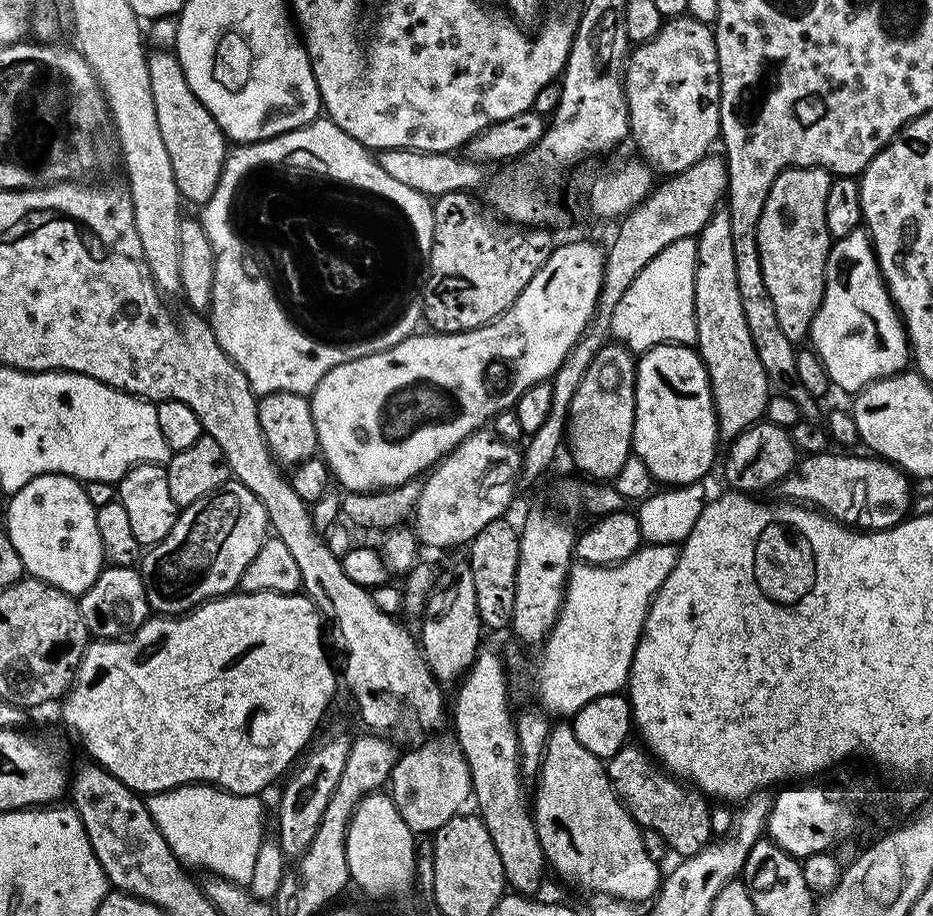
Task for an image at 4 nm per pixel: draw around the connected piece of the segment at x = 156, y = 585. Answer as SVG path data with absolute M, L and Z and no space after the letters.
M229 482L217 492L198 498L177 515L170 532L143 557L149 609L162 616L182 616L207 600L229 595L250 566L250 558L258 554L269 536L264 503L246 485Z

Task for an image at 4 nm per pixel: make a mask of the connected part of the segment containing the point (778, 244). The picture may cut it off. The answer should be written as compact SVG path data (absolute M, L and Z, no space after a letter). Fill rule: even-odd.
M788 168L778 174L778 178L770 186L770 194L758 222L758 250L762 274L766 278L766 290L770 290L770 298L774 298L774 310L777 311L782 332L795 344L807 339L811 333L813 318L823 304L827 282L827 256L834 241L828 232L826 220L827 195L830 194L832 181L833 177L827 168Z

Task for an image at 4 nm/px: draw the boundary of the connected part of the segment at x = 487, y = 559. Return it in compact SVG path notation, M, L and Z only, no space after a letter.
M501 518L483 526L482 530L470 543L466 561L474 576L475 601L477 602L478 618L485 629L504 628L507 629L512 622L514 614L514 590L518 578L518 554L520 553L520 533L517 525L512 525L508 518Z

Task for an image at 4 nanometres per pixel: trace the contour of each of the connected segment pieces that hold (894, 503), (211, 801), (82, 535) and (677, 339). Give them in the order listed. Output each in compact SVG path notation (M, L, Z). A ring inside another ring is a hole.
M829 450L804 456L794 471L778 485L778 492L784 495L781 497L785 501L814 508L848 526L859 526L864 530L895 528L909 515L913 481L908 473L887 460L872 454L852 455L856 454Z
M183 784L181 788L171 788L169 792L158 792L147 797L145 804L150 810L150 814L154 818L156 828L162 834L162 838L172 848L172 852L177 858L177 861L184 866L198 866L205 868L208 872L217 872L216 876L223 878L225 881L231 881L235 885L248 886L254 875L254 862L258 859L259 846L266 840L264 834L264 808L260 805L261 797L255 796L239 796L233 792L226 792L223 788L217 788L211 784Z
M50 473L36 477L11 493L12 501L8 504L8 525L6 525L10 542L14 550L18 550L18 558L22 558L25 573L75 597L79 597L81 592L90 590L100 571L106 567L102 538L98 534L97 505L92 504L84 488L87 487L72 476Z
M695 237L676 240L652 258L624 292L611 319L611 337L630 352L643 354L659 344L691 345L697 336L694 286L697 244Z

